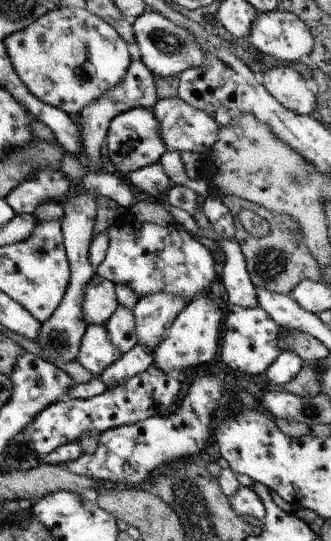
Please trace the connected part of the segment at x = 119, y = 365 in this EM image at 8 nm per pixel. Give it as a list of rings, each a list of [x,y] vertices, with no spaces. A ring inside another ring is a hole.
[[[137,343],[98,376],[107,388],[112,389],[137,373],[149,370],[153,362],[151,348]]]

